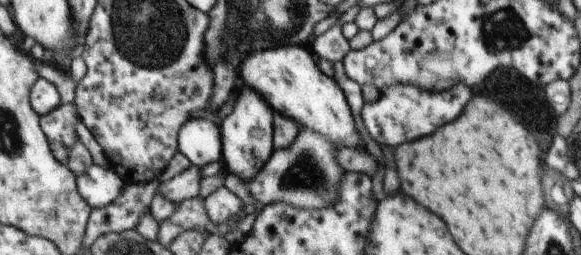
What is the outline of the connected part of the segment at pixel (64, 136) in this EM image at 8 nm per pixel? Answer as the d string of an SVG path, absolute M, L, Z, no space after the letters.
M62 103L50 113L41 116L41 125L46 133L55 156L61 164L67 166L71 150L75 148L77 137L77 122L81 121L76 104Z

